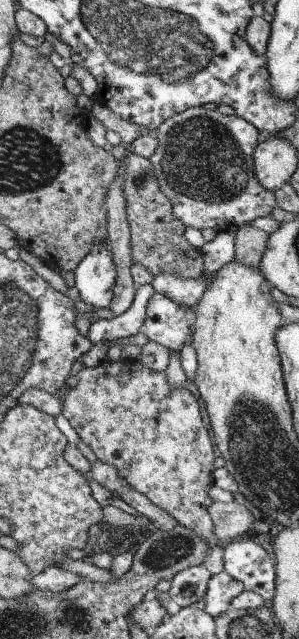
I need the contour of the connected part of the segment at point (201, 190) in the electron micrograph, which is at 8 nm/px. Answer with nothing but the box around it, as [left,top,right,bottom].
[150,107,279,231]

